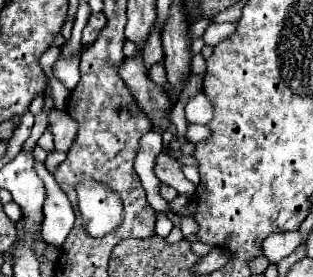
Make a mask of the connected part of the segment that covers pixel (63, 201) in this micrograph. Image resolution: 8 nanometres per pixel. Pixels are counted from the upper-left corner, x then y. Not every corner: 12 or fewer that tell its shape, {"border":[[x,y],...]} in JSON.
{"border":[[45,166],[44,241],[62,245],[74,225],[66,193]]}

